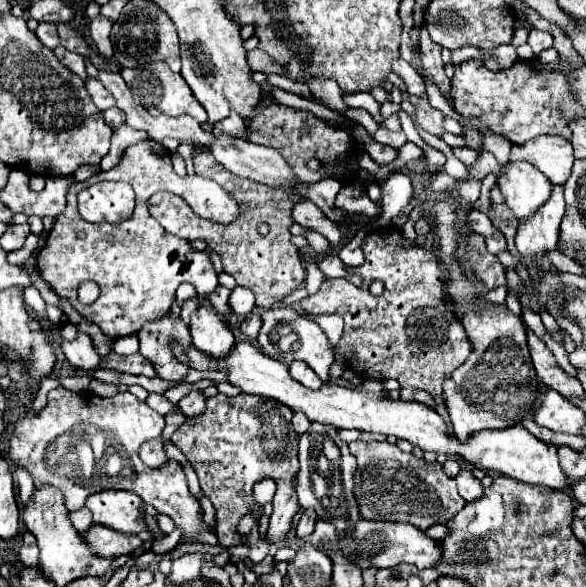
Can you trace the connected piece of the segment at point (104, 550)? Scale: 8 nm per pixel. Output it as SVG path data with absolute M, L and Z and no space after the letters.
M93 524L85 536L85 542L89 544L93 556L99 558L117 558L123 554L131 554L133 548L142 545L141 538L137 538L135 534L121 534L121 532L113 532L111 528L105 528L101 524Z

